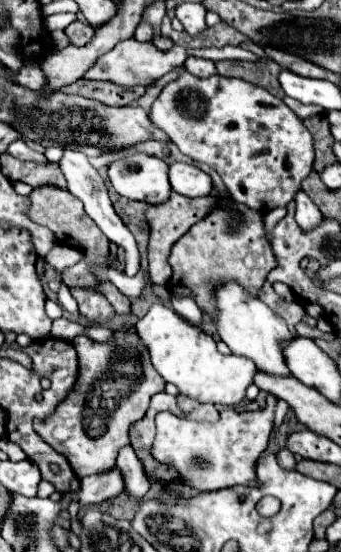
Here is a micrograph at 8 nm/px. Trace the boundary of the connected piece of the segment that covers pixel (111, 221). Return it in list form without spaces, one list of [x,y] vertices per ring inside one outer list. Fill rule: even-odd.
[[[65,149],[63,159],[61,159],[61,169],[65,173],[69,193],[73,193],[77,199],[83,201],[87,215],[99,225],[99,229],[109,237],[109,241],[115,243],[117,247],[121,247],[125,251],[125,275],[129,275],[129,277],[137,275],[139,273],[139,267],[141,267],[141,259],[139,259],[139,249],[137,249],[135,237],[127,229],[127,225],[121,221],[121,217],[115,213],[113,203],[111,203],[111,199],[107,195],[107,185],[103,183],[103,179],[99,177],[99,173],[89,165],[89,161],[87,161],[87,157],[83,153],[67,151],[67,149]]]

